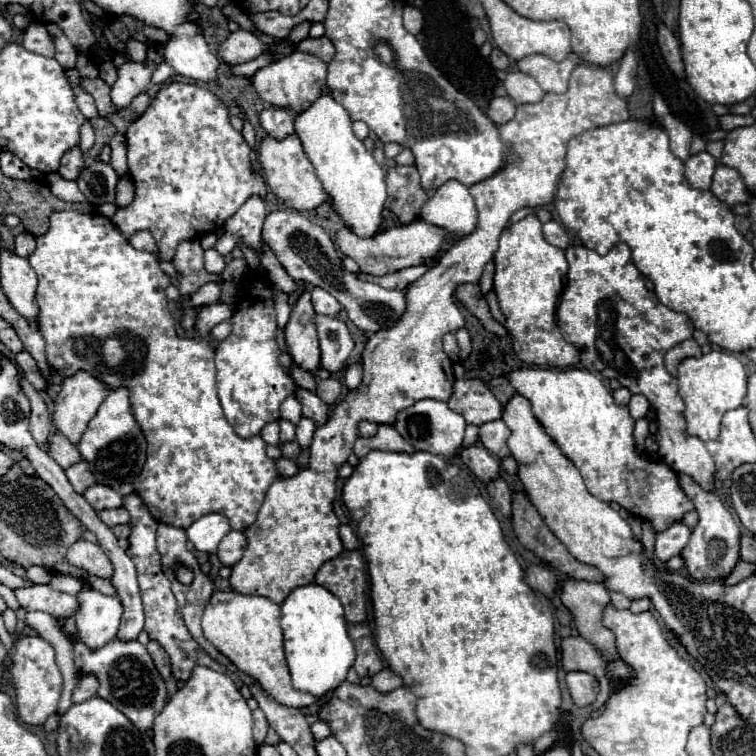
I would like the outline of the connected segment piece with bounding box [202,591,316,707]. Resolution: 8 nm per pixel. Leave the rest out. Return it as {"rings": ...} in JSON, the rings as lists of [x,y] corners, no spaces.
{"rings":[[[216,591],[204,609],[202,631],[222,655],[226,655],[240,671],[254,677],[260,687],[278,703],[286,707],[308,707],[316,703],[316,697],[300,693],[292,687],[290,671],[284,659],[280,607],[274,601],[236,591]]]}

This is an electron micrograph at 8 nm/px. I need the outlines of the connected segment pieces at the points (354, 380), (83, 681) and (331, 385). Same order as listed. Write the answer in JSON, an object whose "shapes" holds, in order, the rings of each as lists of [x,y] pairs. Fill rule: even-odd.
{"shapes":[[[[360,363],[348,365],[348,369],[346,369],[346,385],[348,385],[348,389],[356,389],[360,385],[360,381],[362,381],[362,367],[360,367]]],[[[82,675],[80,681],[78,681],[78,685],[76,685],[76,689],[72,691],[72,701],[74,701],[74,703],[82,703],[82,701],[94,697],[94,695],[96,695],[96,689],[98,689],[96,677],[92,677],[92,675]]],[[[326,379],[326,381],[318,381],[318,389],[316,395],[324,401],[324,403],[336,403],[338,397],[342,393],[342,385],[336,379]]]]}

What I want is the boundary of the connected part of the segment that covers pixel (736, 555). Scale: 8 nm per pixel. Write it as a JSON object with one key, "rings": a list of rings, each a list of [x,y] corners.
{"rings":[[[678,475],[678,479],[680,479],[680,487],[692,499],[692,503],[700,515],[698,525],[692,529],[690,541],[682,551],[686,571],[696,581],[726,579],[732,573],[732,569],[736,567],[736,563],[740,561],[740,529],[716,493],[702,491],[700,485],[696,485],[688,475]]]}

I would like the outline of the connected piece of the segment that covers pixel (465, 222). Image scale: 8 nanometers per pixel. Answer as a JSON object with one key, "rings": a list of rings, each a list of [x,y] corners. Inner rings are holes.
{"rings":[[[446,181],[438,187],[424,203],[420,217],[448,233],[442,243],[442,251],[448,251],[456,241],[472,235],[478,227],[476,203],[468,187],[460,181]]]}

